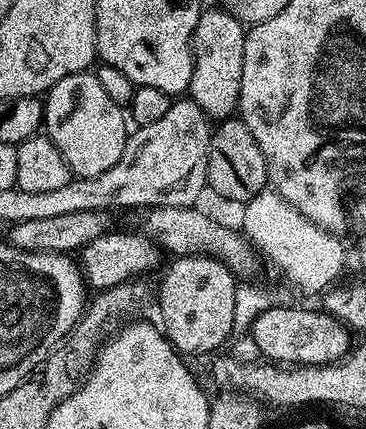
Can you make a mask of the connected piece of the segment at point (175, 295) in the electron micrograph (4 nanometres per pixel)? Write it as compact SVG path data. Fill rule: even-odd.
M182 255L171 262L160 283L159 322L164 336L185 357L208 355L234 335L237 276L226 264L209 255Z

